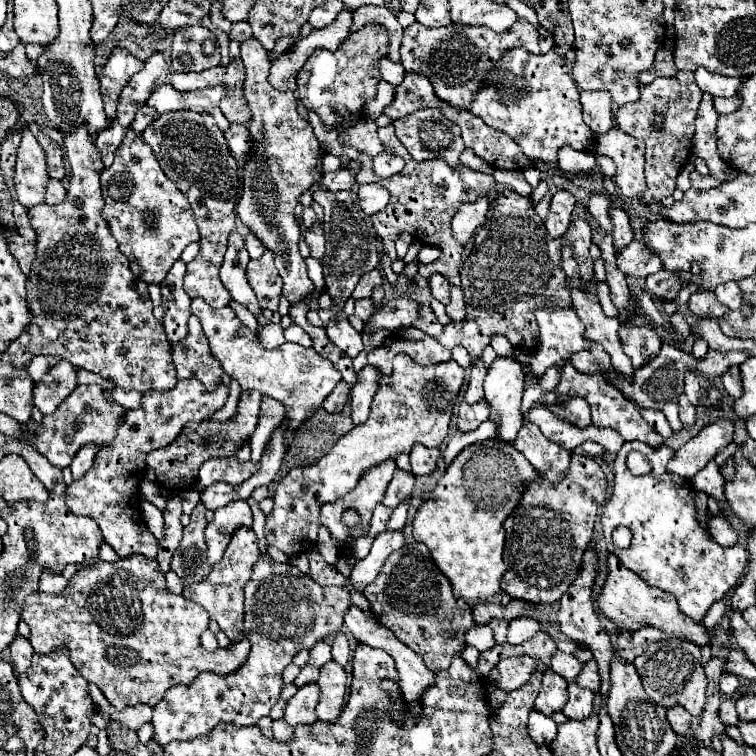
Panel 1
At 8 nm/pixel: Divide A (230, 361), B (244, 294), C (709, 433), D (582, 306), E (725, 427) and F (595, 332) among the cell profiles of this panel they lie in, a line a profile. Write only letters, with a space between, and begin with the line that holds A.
A
B
C E
D F

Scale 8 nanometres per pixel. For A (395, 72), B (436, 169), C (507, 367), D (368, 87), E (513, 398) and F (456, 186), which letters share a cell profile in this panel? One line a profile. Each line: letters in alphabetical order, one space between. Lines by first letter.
A
B F
C E
D

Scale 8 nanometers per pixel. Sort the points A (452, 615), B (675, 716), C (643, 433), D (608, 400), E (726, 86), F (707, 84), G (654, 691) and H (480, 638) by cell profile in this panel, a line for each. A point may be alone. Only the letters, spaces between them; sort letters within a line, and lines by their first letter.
A
B
C D
E F
G
H

